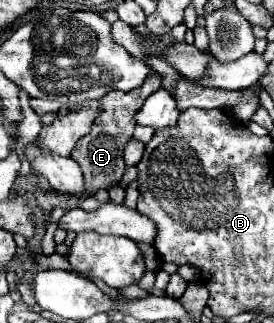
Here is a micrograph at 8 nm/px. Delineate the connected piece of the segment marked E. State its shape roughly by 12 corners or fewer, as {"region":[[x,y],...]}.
{"region":[[156,70],[132,92],[100,98],[92,130],[72,158],[88,192],[108,188],[126,170],[132,116],[162,84]]}

